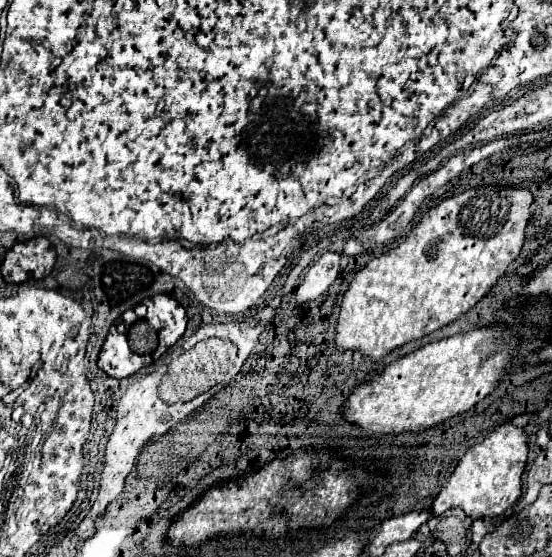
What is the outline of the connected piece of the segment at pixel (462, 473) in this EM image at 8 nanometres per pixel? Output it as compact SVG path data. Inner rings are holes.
M513 423L487 433L487 437L469 447L457 463L457 473L449 477L449 487L443 487L431 509L433 516L443 514L449 507L461 507L469 517L500 517L521 497L521 475L527 463L527 435Z

